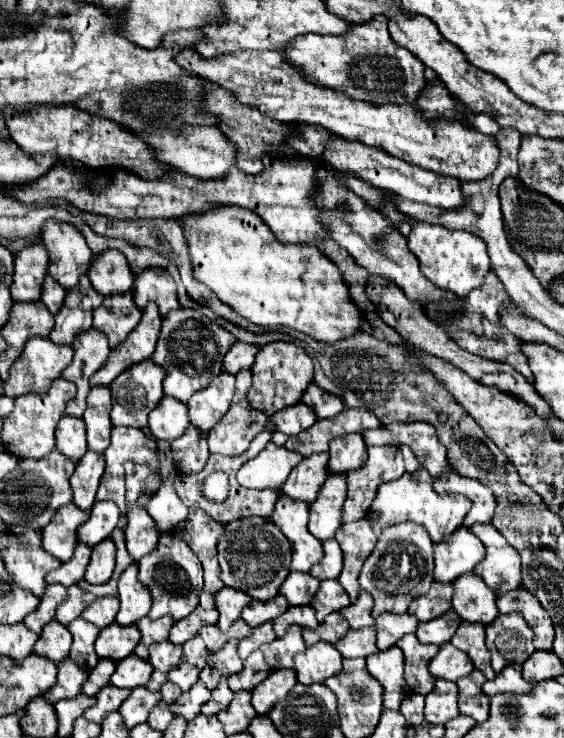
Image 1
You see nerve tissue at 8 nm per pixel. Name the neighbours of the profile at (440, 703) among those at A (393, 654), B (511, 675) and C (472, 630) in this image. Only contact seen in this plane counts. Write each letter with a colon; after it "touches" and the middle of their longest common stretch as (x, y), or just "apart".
A: apart
B: apart
C: apart

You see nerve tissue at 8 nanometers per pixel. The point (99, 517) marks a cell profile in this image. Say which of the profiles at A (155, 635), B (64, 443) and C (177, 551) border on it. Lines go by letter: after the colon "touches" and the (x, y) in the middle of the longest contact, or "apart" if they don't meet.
A: apart
B: apart
C: apart

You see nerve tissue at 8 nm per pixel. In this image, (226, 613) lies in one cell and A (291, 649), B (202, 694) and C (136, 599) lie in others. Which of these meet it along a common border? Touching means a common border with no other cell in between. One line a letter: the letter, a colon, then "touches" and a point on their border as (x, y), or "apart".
A: apart
B: apart
C: apart

